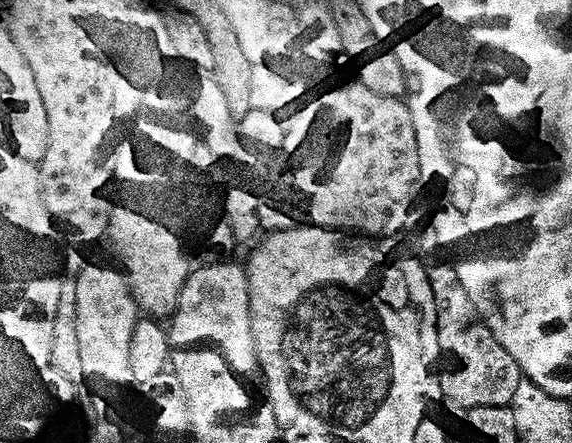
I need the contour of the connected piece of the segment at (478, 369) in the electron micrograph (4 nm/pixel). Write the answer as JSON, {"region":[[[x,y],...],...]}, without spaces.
{"region":[[[445,260],[428,261],[425,273],[435,298],[435,322],[441,352],[438,380],[442,395],[466,410],[485,405],[508,407],[523,385],[521,367],[491,334],[479,310],[475,310],[475,302],[471,302],[467,290],[463,290],[463,282],[459,282],[457,269],[450,261],[449,264]]]}

